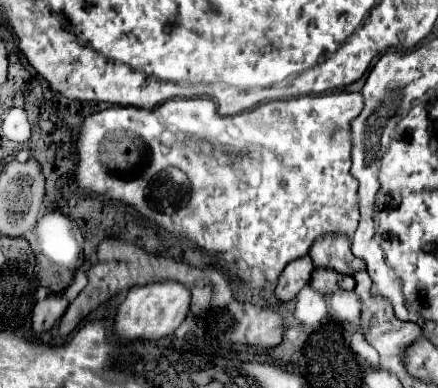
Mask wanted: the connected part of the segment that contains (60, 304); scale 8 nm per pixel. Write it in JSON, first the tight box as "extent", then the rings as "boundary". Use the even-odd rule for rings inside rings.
{"extent":[33,295,69,331],"boundary":[[[49,295],[45,301],[37,303],[33,309],[33,331],[49,331],[55,321],[65,313],[69,301],[63,295]]]}

